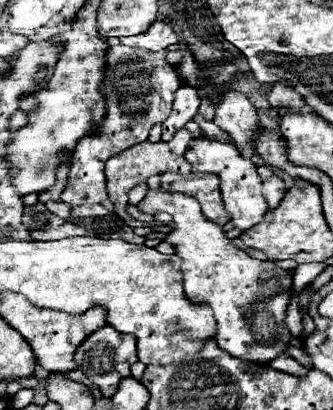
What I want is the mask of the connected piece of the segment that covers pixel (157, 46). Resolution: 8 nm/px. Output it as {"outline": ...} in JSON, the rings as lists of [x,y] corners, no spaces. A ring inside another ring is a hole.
{"outline":[[[155,21],[145,33],[121,39],[121,43],[129,47],[143,47],[145,51],[165,51],[173,43],[179,43],[179,37],[171,29],[171,25],[167,25],[165,21]]]}

